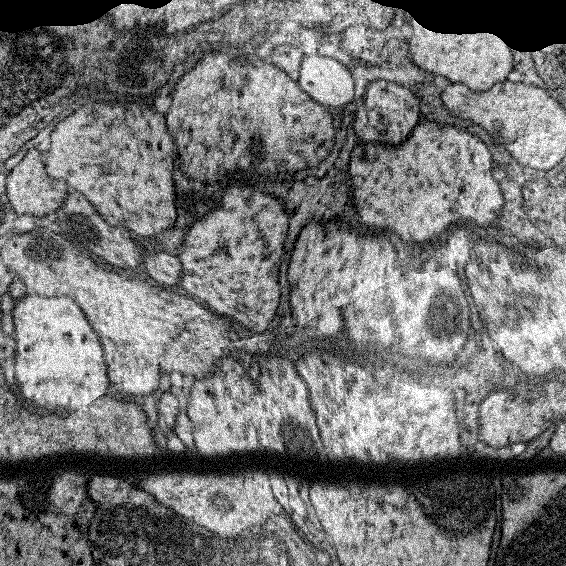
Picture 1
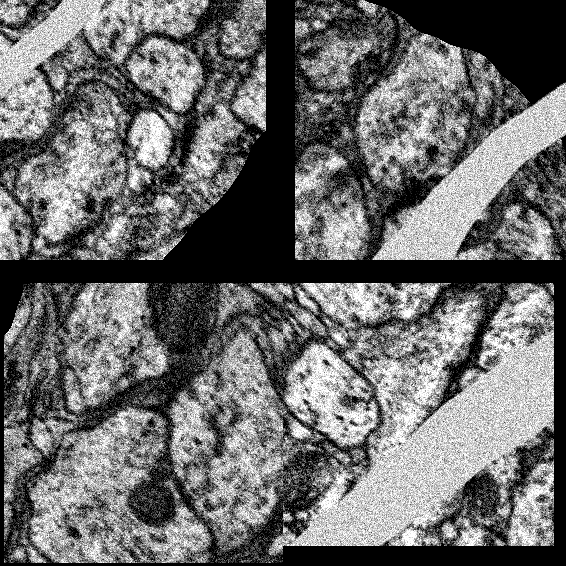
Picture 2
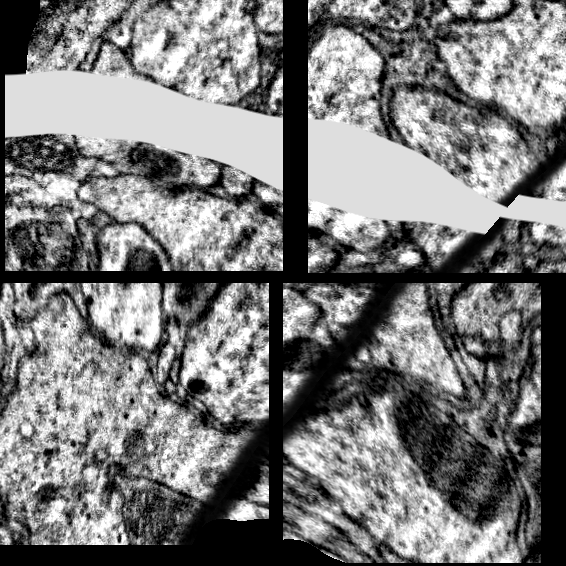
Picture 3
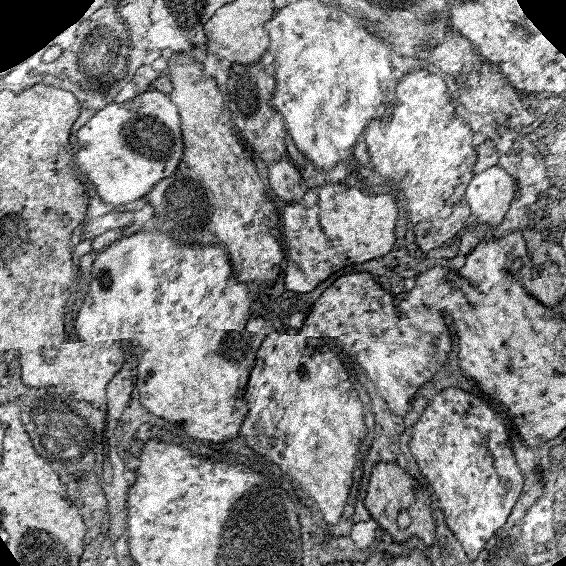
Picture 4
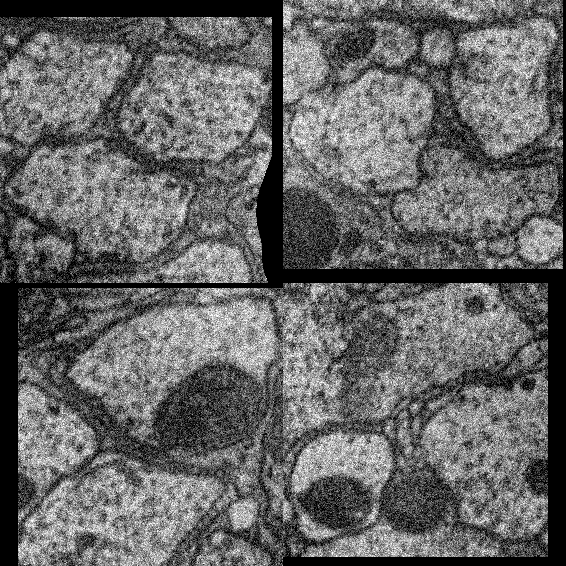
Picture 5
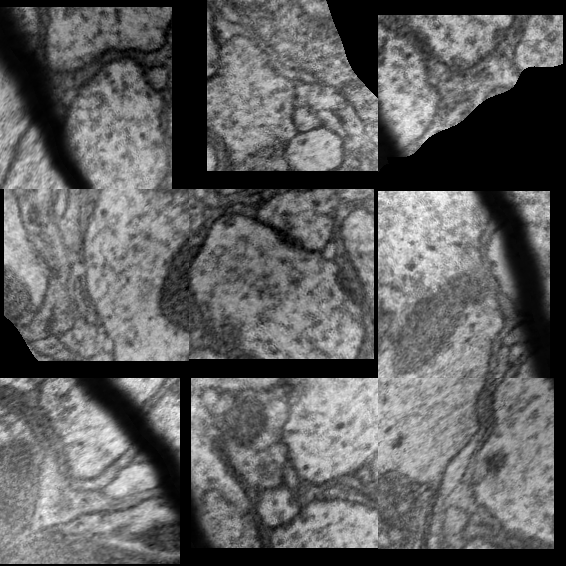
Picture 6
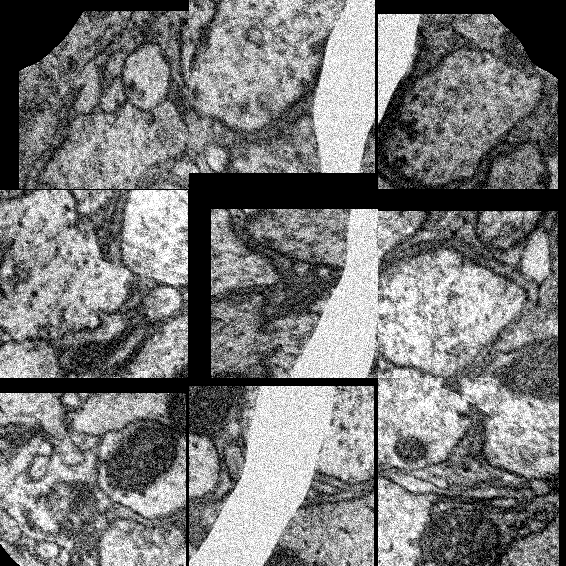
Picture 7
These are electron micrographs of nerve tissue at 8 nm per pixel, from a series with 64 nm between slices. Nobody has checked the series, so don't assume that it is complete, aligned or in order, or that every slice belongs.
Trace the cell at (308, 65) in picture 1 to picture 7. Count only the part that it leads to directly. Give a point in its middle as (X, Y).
(147, 76)

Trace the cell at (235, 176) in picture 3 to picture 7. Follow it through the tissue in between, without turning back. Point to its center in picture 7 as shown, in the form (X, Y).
(160, 303)

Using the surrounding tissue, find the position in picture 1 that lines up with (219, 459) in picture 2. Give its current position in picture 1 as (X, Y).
(368, 450)

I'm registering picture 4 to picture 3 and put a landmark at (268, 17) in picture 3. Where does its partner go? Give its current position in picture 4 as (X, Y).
(381, 129)

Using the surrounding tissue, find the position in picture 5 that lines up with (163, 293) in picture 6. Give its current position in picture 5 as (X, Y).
(200, 371)

